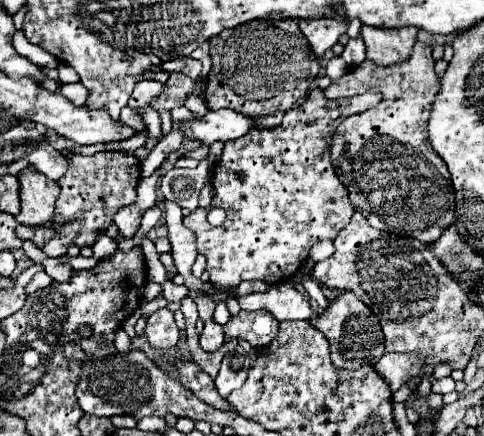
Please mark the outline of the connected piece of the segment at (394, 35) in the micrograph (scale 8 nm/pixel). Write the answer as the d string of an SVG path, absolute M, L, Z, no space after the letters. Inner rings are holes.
M363 25L361 37L367 47L367 59L389 67L409 59L409 53L417 41L417 27L375 29Z

